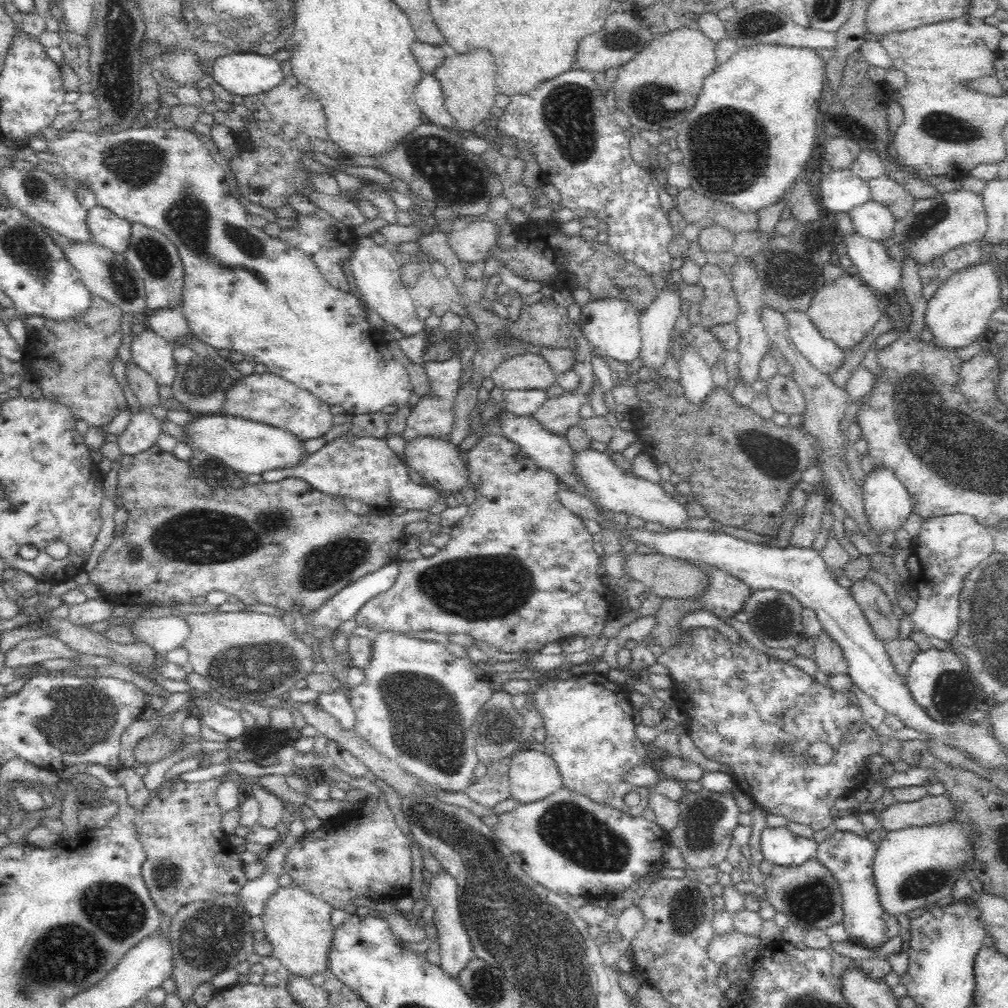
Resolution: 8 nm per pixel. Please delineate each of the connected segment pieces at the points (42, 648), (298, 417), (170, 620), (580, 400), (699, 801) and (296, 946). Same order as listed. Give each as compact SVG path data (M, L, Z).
M42 635L20 640L13 648L5 652L3 666L16 669L30 664L44 662L51 658L70 658L78 652L67 647L53 635Z
M266 372L266 374L250 374L244 378L234 380L232 386L226 390L226 402L221 412L228 415L242 416L259 423L269 424L274 428L281 428L293 434L298 440L310 440L310 438L320 438L332 428L332 418L335 414L330 411L331 404L322 401L314 393L303 388L298 388L295 384L288 382L285 378Z
M182 615L144 619L130 627L140 642L149 644L156 653L170 652L182 646L192 632Z
M579 382L575 388L550 397L544 406L538 408L532 415L550 431L565 436L565 430L569 426L578 424L580 408L590 403L591 387L592 384Z
M704 788L699 791L686 791L680 801L680 823L670 833L668 840L673 842L686 862L686 868L700 870L708 866L718 865L726 858L726 850L731 844L733 831L738 826L740 808L732 795L722 792L712 792Z
M294 884L278 885L264 901L260 914L263 920L261 930L272 945L272 955L280 960L290 974L310 978L312 974L328 973L327 952L334 932L330 925L332 910L327 902Z

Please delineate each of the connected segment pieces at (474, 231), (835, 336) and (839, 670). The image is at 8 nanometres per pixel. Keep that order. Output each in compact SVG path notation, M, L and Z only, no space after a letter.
M474 220L462 230L449 234L450 247L468 265L484 264L488 259L490 246L497 242L497 224L495 220Z
M848 272L832 281L826 279L824 286L814 294L807 312L822 336L836 342L843 351L859 344L882 314L878 307L878 296L858 276Z
M824 630L814 641L814 658L818 670L830 678L834 678L838 674L848 675L848 659L844 656L840 645Z

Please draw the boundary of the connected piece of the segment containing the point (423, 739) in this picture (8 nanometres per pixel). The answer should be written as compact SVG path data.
M394 630L380 631L371 640L370 660L361 668L364 675L364 680L354 687L351 691L349 704L354 711L354 731L357 736L364 738L371 746L374 746L384 757L398 764L406 772L410 772L418 776L430 785L434 785L439 789L446 789L446 792L463 791L469 784L473 782L474 770L479 764L477 753L475 752L475 735L472 731L474 722L477 720L478 714L483 710L483 706L493 696L491 688L491 677L488 673L479 669L475 663L468 659L456 657L453 650L449 650L447 645L438 643L437 641L424 640L416 637L410 637L406 633Z

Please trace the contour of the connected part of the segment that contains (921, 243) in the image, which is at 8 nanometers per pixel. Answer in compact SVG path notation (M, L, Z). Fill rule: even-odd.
M962 187L960 190L938 192L930 199L915 200L910 213L898 219L892 239L882 241L893 258L902 264L904 258L916 258L921 265L931 264L934 257L942 257L953 248L960 248L987 236L989 219L983 193Z

